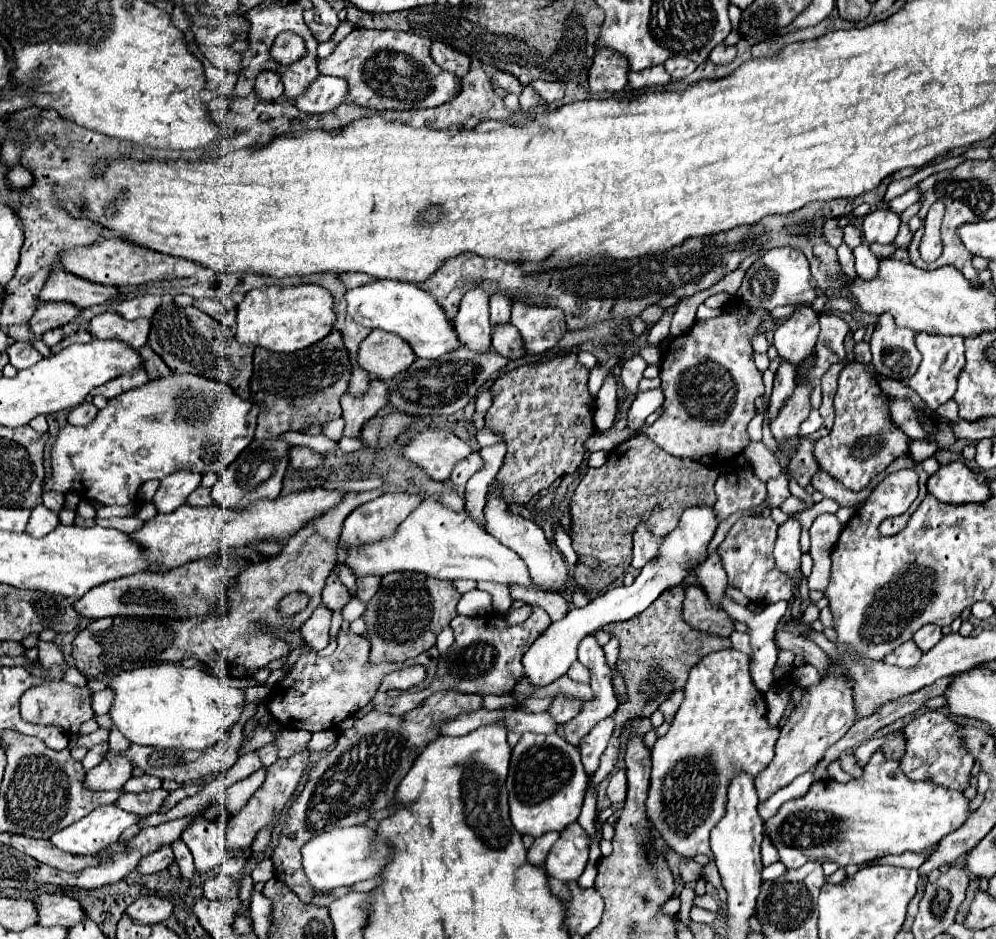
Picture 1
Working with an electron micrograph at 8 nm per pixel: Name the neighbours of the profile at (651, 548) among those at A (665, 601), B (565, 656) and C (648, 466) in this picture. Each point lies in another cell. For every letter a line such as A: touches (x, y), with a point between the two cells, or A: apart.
A: apart
B: touches (654, 556)
C: touches (645, 530)

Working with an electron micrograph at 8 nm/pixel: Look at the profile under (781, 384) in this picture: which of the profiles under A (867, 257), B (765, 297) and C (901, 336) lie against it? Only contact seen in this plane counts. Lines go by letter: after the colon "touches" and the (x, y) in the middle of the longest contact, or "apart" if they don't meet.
A: apart
B: apart
C: apart

